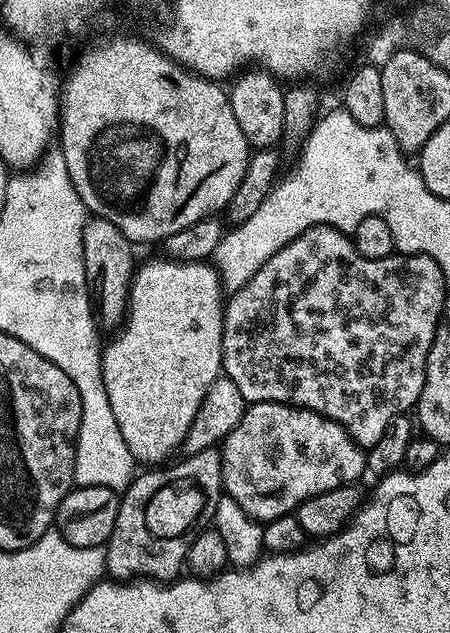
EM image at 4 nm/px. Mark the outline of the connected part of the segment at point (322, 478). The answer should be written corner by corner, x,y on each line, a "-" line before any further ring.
249,404
239,426
225,437
219,451
224,495
234,498
247,514
260,522
296,513
297,507
307,498
356,485
356,480
367,472
366,449
353,440
343,425
309,408
294,408
292,404

